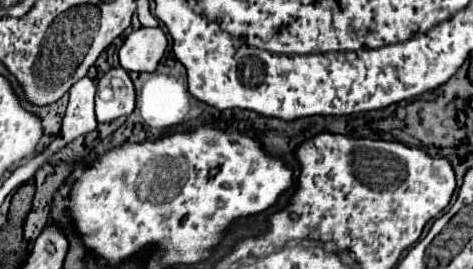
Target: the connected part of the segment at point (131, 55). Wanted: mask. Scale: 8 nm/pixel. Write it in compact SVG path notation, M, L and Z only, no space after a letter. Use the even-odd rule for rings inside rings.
M141 27L137 31L133 31L129 35L129 41L123 43L123 47L119 49L119 61L121 61L121 67L125 71L155 71L157 63L161 61L163 53L167 49L167 37L163 33L161 27Z

